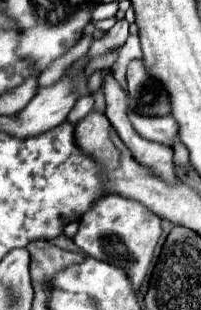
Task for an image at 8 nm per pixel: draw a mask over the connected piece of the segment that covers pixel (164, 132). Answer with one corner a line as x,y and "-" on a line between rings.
129,114
133,128
137,130
139,136
163,144
167,148
173,148
173,142
179,138
177,132
177,122
173,116
163,116
163,118
147,118
147,116
137,116
137,114

